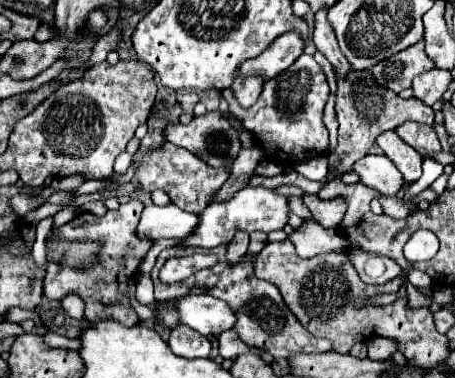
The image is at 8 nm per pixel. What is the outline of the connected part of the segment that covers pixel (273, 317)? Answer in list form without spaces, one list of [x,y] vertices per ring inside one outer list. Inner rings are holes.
[[[217,246],[213,250],[199,250],[199,248],[167,248],[159,254],[157,264],[151,272],[153,282],[155,282],[155,300],[169,300],[169,298],[179,298],[185,294],[211,294],[215,298],[225,300],[235,312],[237,312],[237,322],[235,322],[235,330],[241,336],[241,340],[249,346],[255,348],[263,348],[265,352],[269,352],[275,360],[281,358],[291,358],[291,354],[303,352],[303,354],[319,354],[319,352],[329,352],[333,350],[331,342],[325,338],[317,338],[311,332],[307,332],[301,322],[295,318],[295,314],[291,314],[291,310],[287,308],[287,304],[283,302],[277,286],[255,278],[253,274],[253,260],[255,258],[247,258],[243,256],[243,260],[237,266],[229,266],[227,264],[227,246]],[[195,252],[203,252],[203,254],[215,254],[217,256],[217,264],[205,270],[195,272],[193,276],[187,278],[187,282],[177,282],[167,286],[165,282],[159,280],[159,270],[161,266],[169,260],[169,258],[181,258],[181,256],[189,256]]]

